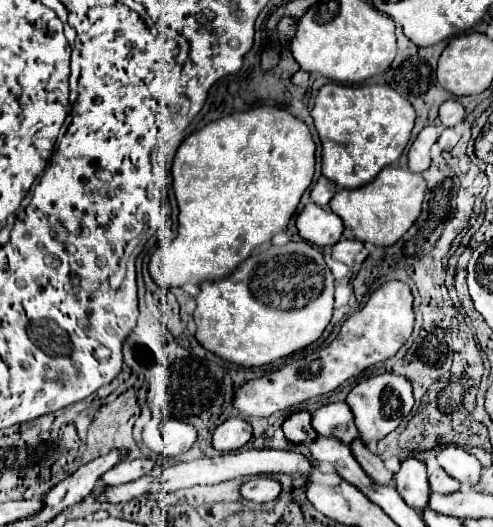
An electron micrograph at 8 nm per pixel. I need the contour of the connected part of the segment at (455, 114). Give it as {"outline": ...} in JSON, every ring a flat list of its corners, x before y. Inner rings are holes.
{"outline":[[446,101,444,105,440,105,440,121,446,127,454,127,458,121,462,121,464,117,464,107,458,101]]}

